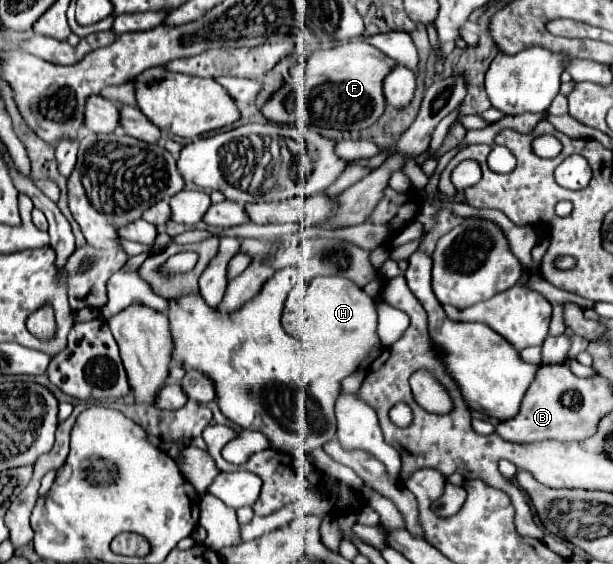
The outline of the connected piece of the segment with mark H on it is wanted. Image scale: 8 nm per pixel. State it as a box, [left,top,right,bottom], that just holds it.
[167,277,379,451]

